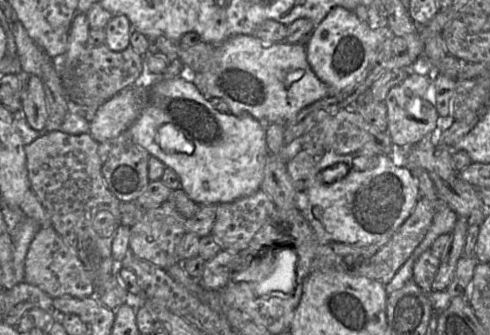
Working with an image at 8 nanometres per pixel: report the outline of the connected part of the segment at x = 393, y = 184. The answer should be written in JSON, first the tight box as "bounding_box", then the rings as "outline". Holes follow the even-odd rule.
{"bounding_box":[302,150,420,245],"outline":[[[359,150],[351,154],[338,154],[336,152],[325,152],[321,158],[318,159],[316,165],[313,167],[311,172],[308,174],[308,206],[302,211],[305,219],[311,226],[316,237],[322,242],[339,242],[350,245],[369,245],[378,243],[379,241],[385,241],[391,237],[407,220],[411,215],[413,209],[415,208],[418,200],[420,199],[419,183],[418,180],[414,177],[412,172],[407,167],[399,167],[394,164],[392,159],[385,154],[382,155],[360,155]],[[337,164],[345,164],[348,167],[348,172],[339,180],[336,180],[331,183],[325,183],[322,180],[322,172],[326,168],[333,167]]]}

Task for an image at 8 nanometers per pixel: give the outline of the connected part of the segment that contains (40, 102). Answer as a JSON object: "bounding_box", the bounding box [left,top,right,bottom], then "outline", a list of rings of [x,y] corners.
{"bounding_box":[17,73,48,132],"outline":[[[26,73],[17,74],[21,77],[26,77],[26,91],[21,89],[21,101],[22,101],[22,115],[31,128],[36,131],[42,132],[45,130],[46,122],[48,119],[46,95],[42,79],[35,75],[29,75]]]}

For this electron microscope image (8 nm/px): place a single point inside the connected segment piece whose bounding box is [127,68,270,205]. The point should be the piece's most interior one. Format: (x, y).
(219, 157)

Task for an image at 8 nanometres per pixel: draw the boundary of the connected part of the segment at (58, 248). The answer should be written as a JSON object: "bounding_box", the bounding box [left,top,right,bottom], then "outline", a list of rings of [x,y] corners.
{"bounding_box":[24,227,95,298],"outline":[[[53,227],[41,228],[32,240],[24,263],[24,282],[37,286],[52,298],[95,296],[95,288],[83,263]]]}

